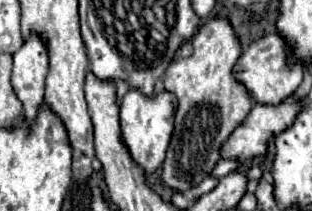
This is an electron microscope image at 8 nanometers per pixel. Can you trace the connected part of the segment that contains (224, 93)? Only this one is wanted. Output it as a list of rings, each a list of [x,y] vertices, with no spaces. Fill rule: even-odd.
[[[211,16],[193,36],[193,48],[195,52],[189,58],[177,58],[167,68],[163,80],[163,88],[173,90],[179,100],[175,132],[163,162],[163,182],[173,190],[189,190],[193,184],[199,184],[209,176],[213,166],[219,162],[217,150],[221,148],[221,142],[229,138],[253,108],[253,98],[233,74],[243,50],[227,16]]]

